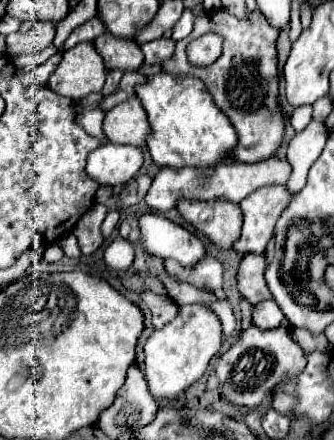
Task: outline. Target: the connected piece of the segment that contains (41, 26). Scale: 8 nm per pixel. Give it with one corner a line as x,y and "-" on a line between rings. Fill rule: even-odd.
35,22
33,28
19,40
19,54
33,54
47,48
55,38
55,24
51,22

